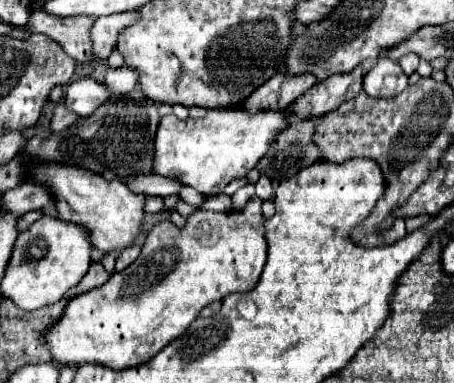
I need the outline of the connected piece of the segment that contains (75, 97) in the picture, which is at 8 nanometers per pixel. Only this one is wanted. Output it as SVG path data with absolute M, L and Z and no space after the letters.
M82 77L66 87L64 99L70 111L74 111L80 117L88 117L110 99L110 93L108 89L104 89L104 85L100 85L100 81L92 77Z

